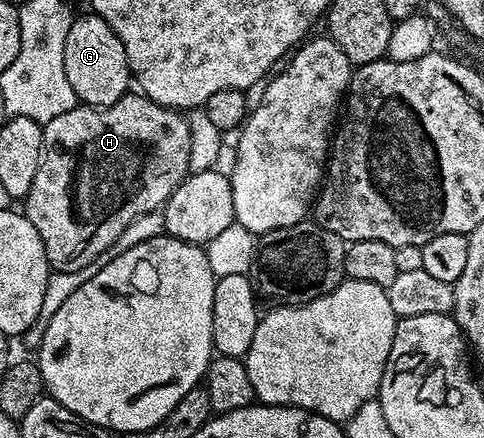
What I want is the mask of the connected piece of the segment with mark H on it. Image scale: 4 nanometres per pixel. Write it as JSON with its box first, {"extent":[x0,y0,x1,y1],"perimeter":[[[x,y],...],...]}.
{"extent":[25,91,191,272],"perimeter":[[[129,91],[117,103],[102,107],[92,107],[80,104],[78,107],[65,111],[65,115],[57,115],[57,119],[46,122],[43,125],[43,146],[41,155],[37,163],[37,175],[33,175],[33,185],[29,187],[25,198],[25,215],[29,223],[37,229],[37,235],[41,237],[41,243],[47,256],[47,264],[54,272],[77,271],[80,267],[85,267],[85,263],[93,263],[101,251],[105,251],[137,219],[137,215],[154,213],[162,210],[167,204],[169,195],[182,183],[184,177],[188,176],[191,163],[191,127],[188,118],[178,109],[166,109],[164,105],[159,105],[155,101],[150,101],[138,91]]]}

